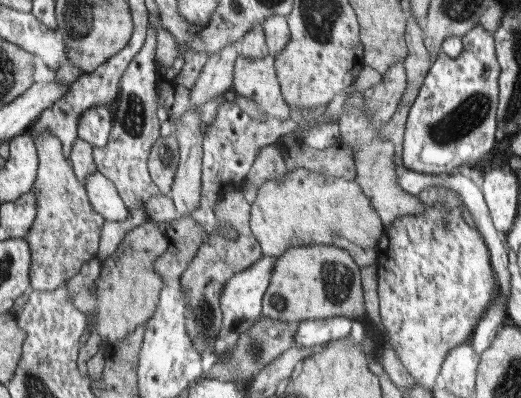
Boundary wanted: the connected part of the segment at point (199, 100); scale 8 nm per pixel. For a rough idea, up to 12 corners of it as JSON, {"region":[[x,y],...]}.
{"region":[[239,42],[209,56],[190,92],[201,106],[232,88]]}

